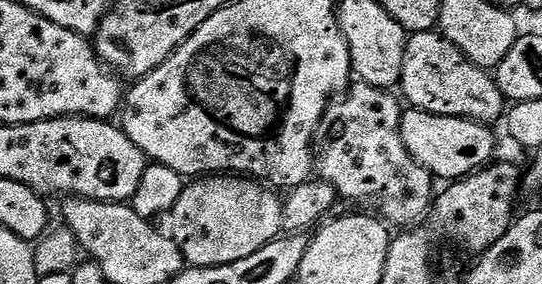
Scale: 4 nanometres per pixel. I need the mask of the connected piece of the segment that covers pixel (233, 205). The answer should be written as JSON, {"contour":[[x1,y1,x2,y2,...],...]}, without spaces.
{"contour":[[202,176,190,181,171,211,171,237,190,267,226,266,259,252,282,233,281,204,268,185,248,176]]}

